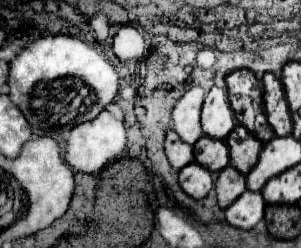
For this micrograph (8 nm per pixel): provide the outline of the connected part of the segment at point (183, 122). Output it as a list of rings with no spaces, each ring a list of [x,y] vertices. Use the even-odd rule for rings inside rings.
[[[190,87],[172,111],[174,131],[190,145],[194,145],[196,139],[204,137],[204,131],[200,125],[200,111],[202,111],[204,99],[206,99],[206,91],[202,87]]]

